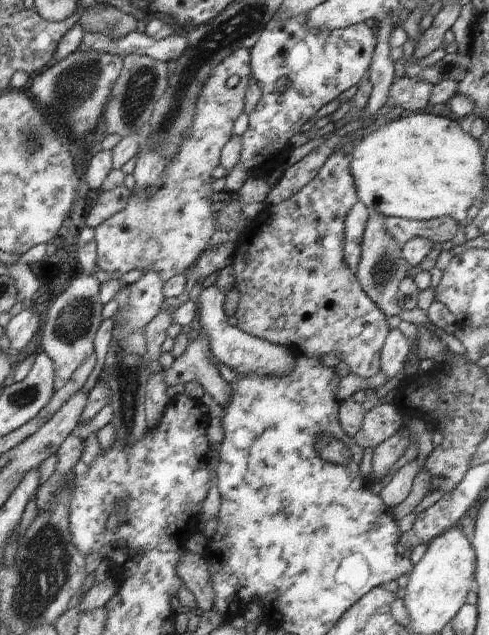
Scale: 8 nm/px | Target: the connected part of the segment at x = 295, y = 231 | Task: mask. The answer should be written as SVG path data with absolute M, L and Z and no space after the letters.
M346 138L306 188L282 204L264 206L246 230L242 230L234 256L236 288L240 292L236 320L242 332L276 346L284 346L292 350L296 358L300 354L314 358L322 358L330 352L340 354L340 362L348 366L348 374L368 380L380 372L380 350L390 328L386 324L388 318L370 302L366 292L362 292L358 276L350 272L344 256L346 218L358 204L354 176L350 176L350 150L354 150L354 146L356 140Z

